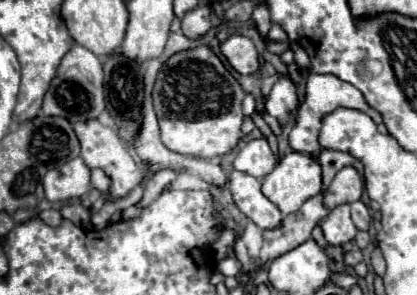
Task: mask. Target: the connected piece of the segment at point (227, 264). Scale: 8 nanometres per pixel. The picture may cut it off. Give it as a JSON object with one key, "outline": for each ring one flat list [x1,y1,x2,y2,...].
{"outline":[[224,258,224,260,216,262,214,270,224,274,224,276,236,276,236,272,240,270,240,262,236,258]]}

